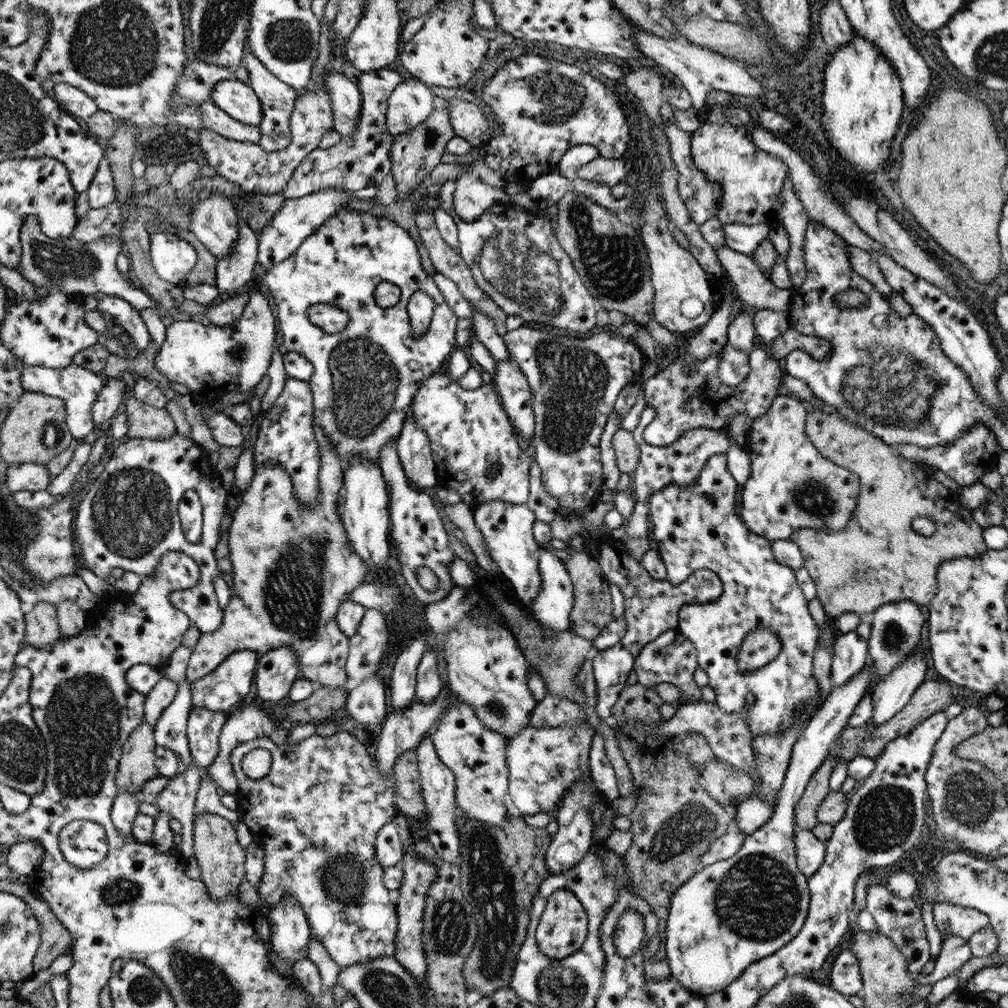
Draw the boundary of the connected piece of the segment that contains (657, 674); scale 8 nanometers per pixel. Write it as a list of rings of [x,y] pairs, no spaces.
[[[677,628],[662,633],[658,638],[649,642],[639,653],[634,665],[637,682],[646,688],[654,688],[660,682],[676,685],[681,691],[678,703],[691,703],[702,701],[701,688],[694,681],[694,671],[698,666],[695,646],[679,633]]]

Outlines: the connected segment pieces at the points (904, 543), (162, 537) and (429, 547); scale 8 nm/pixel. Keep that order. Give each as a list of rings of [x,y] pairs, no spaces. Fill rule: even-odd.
[[[810,409],[805,422],[809,441],[818,452],[829,461],[843,466],[858,475],[860,496],[856,511],[844,530],[821,530],[801,528],[792,533],[792,539],[804,557],[804,568],[809,572],[817,586],[817,597],[824,610],[836,619],[844,612],[874,612],[883,604],[911,600],[923,607],[938,592],[937,570],[944,559],[974,557],[986,549],[983,528],[973,519],[973,513],[958,504],[956,489],[949,489],[932,478],[920,462],[906,460],[894,452],[881,438],[860,428],[838,412]],[[915,518],[931,518],[936,530],[930,536],[922,536],[912,528]]]
[[[176,433],[168,438],[129,439],[120,444],[114,453],[110,453],[109,458],[104,471],[94,480],[76,512],[76,542],[86,568],[107,582],[110,582],[110,572],[114,568],[123,568],[144,577],[150,576],[159,568],[164,554],[183,552],[198,564],[201,575],[193,587],[170,592],[170,604],[187,614],[201,633],[216,632],[223,624],[223,610],[220,608],[213,583],[214,577],[221,573],[215,558],[215,548],[222,533],[224,507],[227,506],[226,496],[229,490],[222,483],[219,472],[212,466],[210,455],[192,439],[191,434],[184,436]],[[192,490],[198,493],[203,507],[203,533],[196,543],[188,540],[183,533],[178,510],[184,494]]]
[[[397,437],[391,438],[380,449],[379,466],[384,473],[387,484],[391,486],[389,498],[389,520],[392,522],[391,534],[394,548],[398,552],[400,574],[404,576],[406,584],[418,600],[425,604],[439,601],[447,597],[453,582],[449,573],[449,564],[453,561],[454,552],[448,547],[448,537],[442,519],[441,509],[435,503],[430,491],[415,488],[406,478],[402,463],[397,453]],[[422,567],[429,568],[437,578],[437,589],[426,590],[417,577],[417,570]]]

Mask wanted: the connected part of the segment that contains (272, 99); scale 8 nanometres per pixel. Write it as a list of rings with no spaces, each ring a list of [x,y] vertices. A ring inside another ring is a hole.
[[[248,42],[244,43],[243,63],[248,69],[250,86],[260,99],[262,105],[262,120],[260,124],[261,141],[259,145],[266,152],[274,152],[286,148],[291,143],[292,127],[291,114],[294,110],[295,100],[300,91],[278,80],[251,52]]]

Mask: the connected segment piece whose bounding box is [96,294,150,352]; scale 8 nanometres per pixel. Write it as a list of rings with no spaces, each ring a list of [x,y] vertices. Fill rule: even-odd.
[[[100,294],[96,296],[100,299],[97,311],[99,313],[115,316],[120,326],[126,330],[126,336],[130,338],[130,343],[136,344],[139,352],[142,352],[150,342],[150,334],[142,315],[118,296]]]

